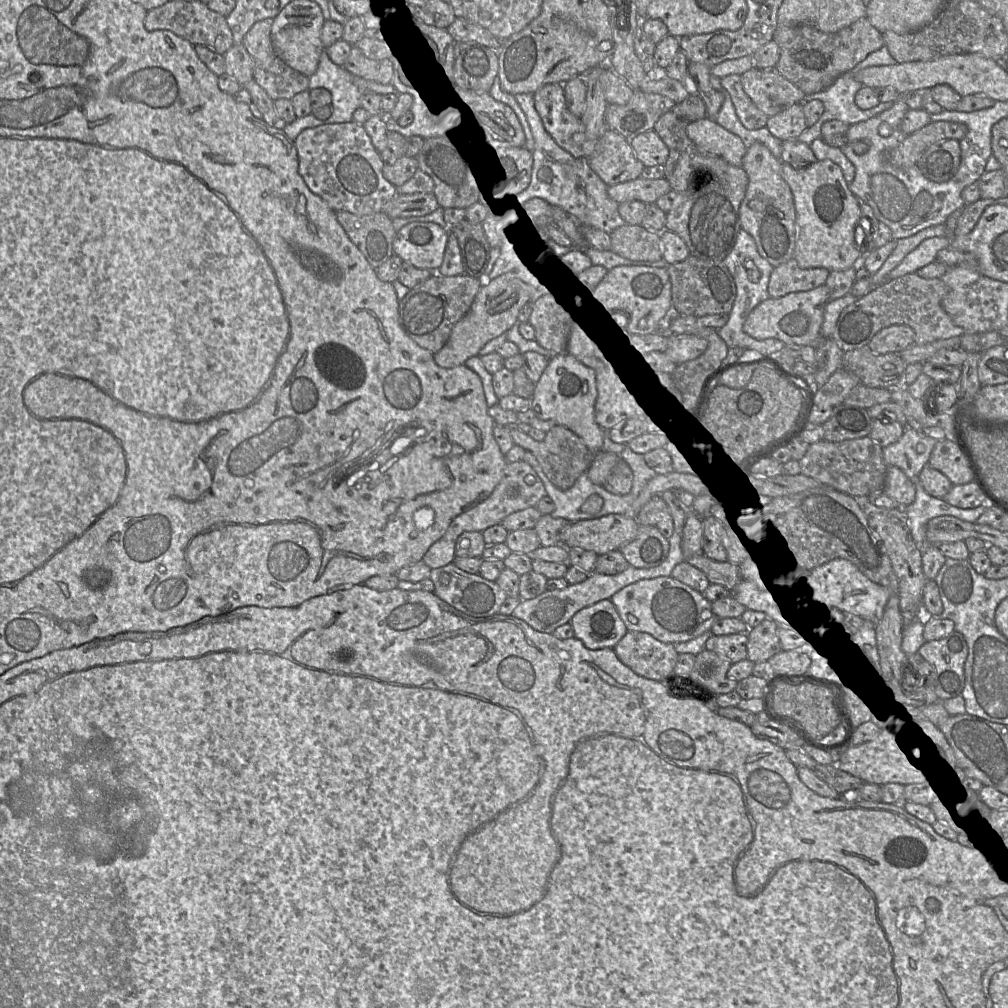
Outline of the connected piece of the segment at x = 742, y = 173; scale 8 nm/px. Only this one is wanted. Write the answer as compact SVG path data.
M690 94L664 113L654 125L654 131L659 135L669 150L664 163L664 178L669 182L672 191L684 195L684 201L675 209L666 213L665 229L680 236L686 243L690 256L704 260L723 261L731 252L737 235L742 229L739 209L749 182L747 172L742 166L734 166L723 158L702 152L688 137L686 127L689 123L708 117L704 101L698 94Z

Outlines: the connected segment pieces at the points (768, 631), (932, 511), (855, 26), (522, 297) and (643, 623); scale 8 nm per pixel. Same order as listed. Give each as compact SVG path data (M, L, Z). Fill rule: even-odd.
M766 618L754 628L748 628L747 658L754 663L768 660L782 650L780 623Z
M913 480L916 487L915 500L912 504L906 507L901 507L908 518L908 524L911 532L911 536L916 545L921 549L921 552L927 547L931 546L926 539L926 528L928 522L936 517L940 516L953 516L963 521L976 523L977 519L990 507L990 504L982 505L973 509L961 509L946 503L943 499L935 498L929 495L920 481Z
M867 17L835 32L823 32L810 24L779 25L773 39L780 48L776 70L806 95L828 88L828 85L853 70L870 53L885 45L882 33Z
M506 271L487 283L483 283L470 310L454 325L442 349L433 355L436 364L442 368L453 368L464 365L471 357L479 356L480 350L488 341L506 333L516 323L519 323L517 318L520 309L531 300L532 292L523 286L513 272Z
M672 576L639 580L616 592L610 600L629 631L649 633L672 644L686 642L710 631L718 618L712 610L712 602Z

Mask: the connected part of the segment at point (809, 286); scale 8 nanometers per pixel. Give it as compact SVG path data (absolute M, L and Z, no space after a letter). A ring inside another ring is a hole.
M795 258L774 267L768 284L771 298L789 293L813 290L826 284L830 271L826 268L801 268Z

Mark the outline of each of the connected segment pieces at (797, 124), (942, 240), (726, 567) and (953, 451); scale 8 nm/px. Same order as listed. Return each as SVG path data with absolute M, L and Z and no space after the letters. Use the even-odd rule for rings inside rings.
M796 103L788 109L769 117L766 127L781 141L797 139L808 127L803 105Z
M947 236L925 239L914 250L908 253L901 263L887 275L887 280L916 273L918 269L936 261L940 250L950 246L951 238Z
M705 555L685 557L684 561L700 569L710 583L722 585L731 594L734 593L736 586L744 580L741 567L734 563L717 562Z
M952 437L939 440L930 454L928 465L943 473L953 485L978 483L977 472L966 451Z

